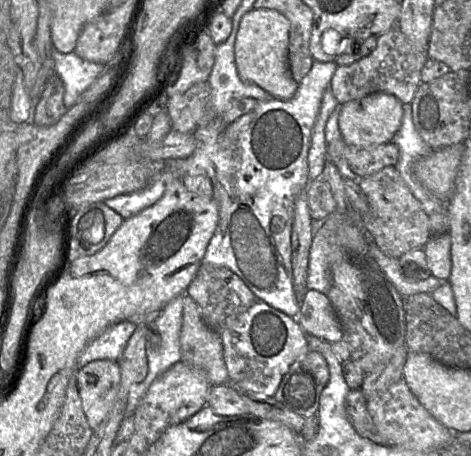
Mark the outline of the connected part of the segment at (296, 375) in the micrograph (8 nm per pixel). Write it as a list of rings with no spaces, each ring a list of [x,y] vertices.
[[[309,351],[303,358],[290,366],[272,398],[278,405],[305,418],[316,415],[321,393],[329,378],[330,372],[326,359],[318,352]]]

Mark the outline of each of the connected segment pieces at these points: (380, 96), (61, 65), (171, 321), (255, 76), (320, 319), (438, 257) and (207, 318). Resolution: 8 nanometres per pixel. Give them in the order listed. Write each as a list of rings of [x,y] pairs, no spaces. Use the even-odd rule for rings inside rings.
[[[376,92],[363,98],[341,104],[339,128],[347,145],[367,148],[392,142],[401,126],[403,104],[395,96]]]
[[[53,45],[51,56],[55,73],[64,85],[63,102],[67,110],[78,102],[81,93],[101,74],[104,65],[86,61],[74,52],[59,52]]]
[[[185,294],[179,295],[171,300],[162,310],[160,316],[151,324],[149,324],[148,339],[151,340],[149,345],[145,345],[148,349],[148,372],[146,380],[140,382],[141,386],[136,388],[144,388],[148,391],[151,384],[166,370],[181,361],[181,345],[180,345],[180,333],[182,328],[182,316],[184,307]]]
[[[252,9],[246,13],[236,36],[235,62],[242,80],[257,84],[274,98],[290,100],[296,94],[297,83],[288,65],[290,22],[274,9]]]
[[[308,290],[301,302],[297,322],[306,334],[329,343],[343,339],[343,330],[329,298],[316,290]]]
[[[449,233],[432,236],[424,247],[432,275],[448,281],[451,275],[451,237]]]
[[[202,263],[186,294],[198,305],[203,322],[218,334],[228,322],[246,312],[258,300],[246,284],[231,270]]]

